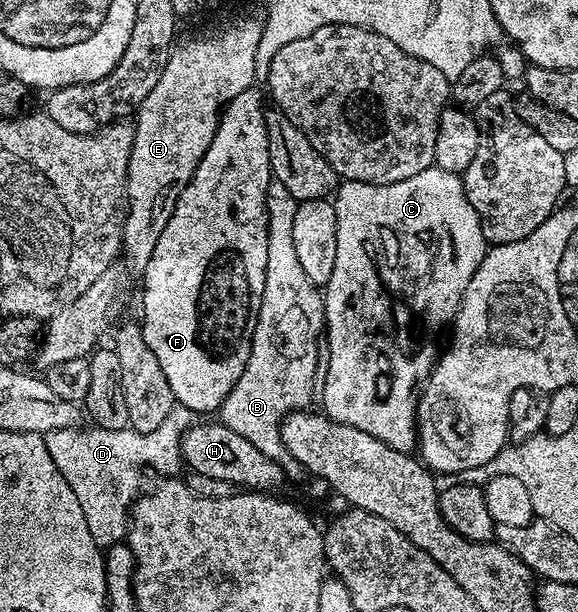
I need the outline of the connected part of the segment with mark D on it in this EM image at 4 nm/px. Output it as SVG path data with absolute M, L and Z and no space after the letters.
M177 404L158 429L150 433L138 433L132 428L102 430L97 427L67 427L50 430L43 435L46 449L54 465L74 492L78 505L85 514L90 535L102 549L112 547L127 536L131 506L142 491L142 469L150 467L162 477L172 477L182 469L181 437L192 426L194 413L188 407Z

